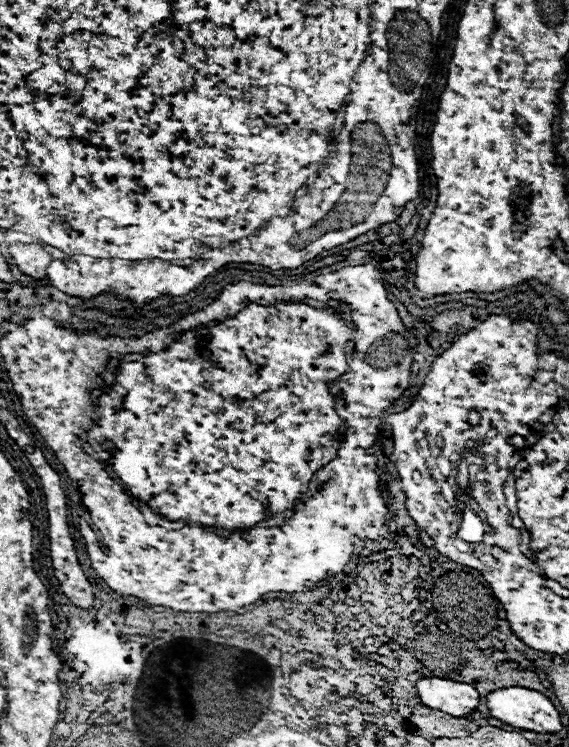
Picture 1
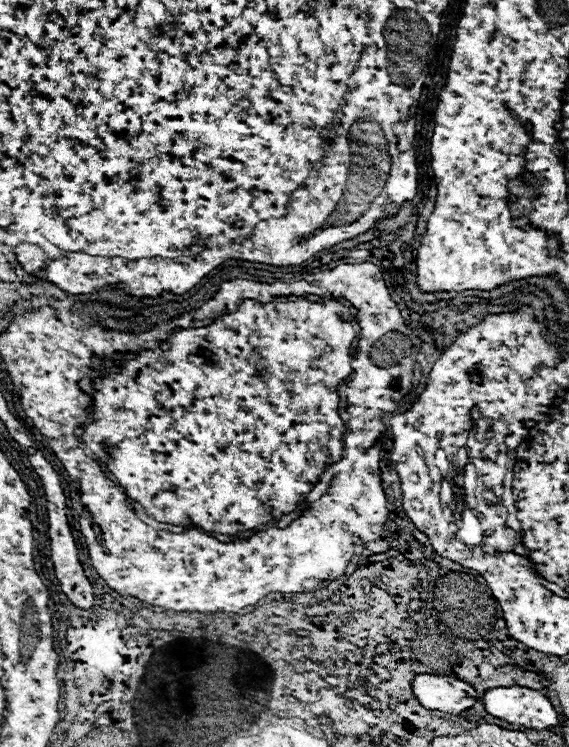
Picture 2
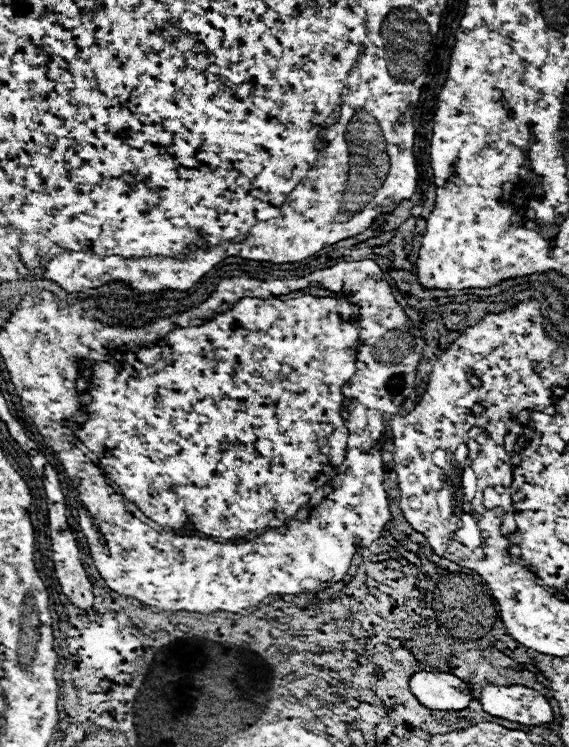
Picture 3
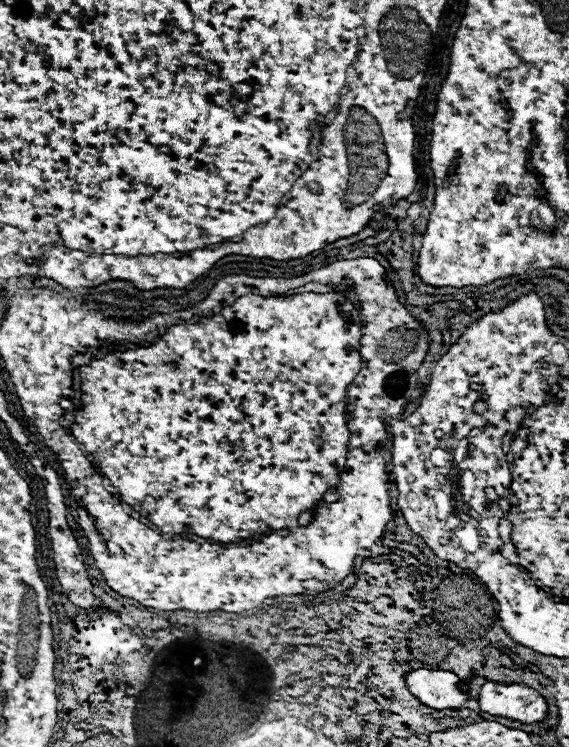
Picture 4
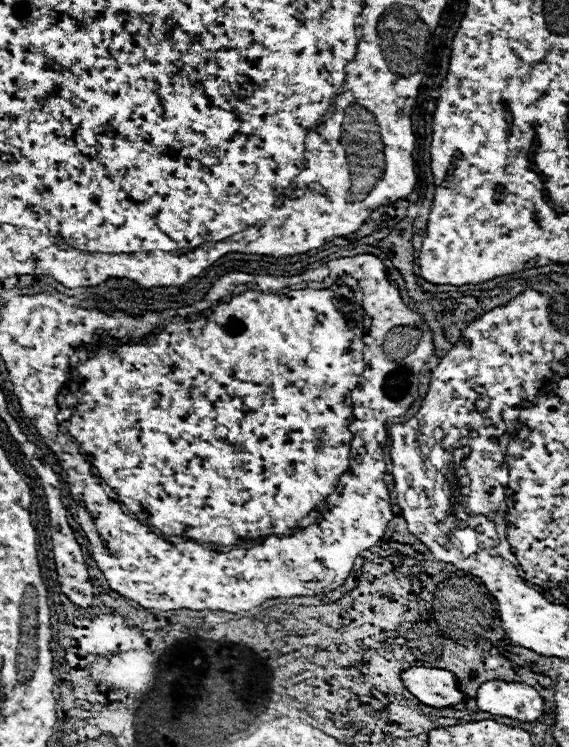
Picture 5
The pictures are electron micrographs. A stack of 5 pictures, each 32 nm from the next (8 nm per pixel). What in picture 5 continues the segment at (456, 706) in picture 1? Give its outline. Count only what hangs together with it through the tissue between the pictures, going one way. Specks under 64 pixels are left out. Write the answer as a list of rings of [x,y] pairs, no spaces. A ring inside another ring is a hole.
[[[408,668],[402,672],[404,686],[426,706],[452,708],[466,700],[466,694],[458,686],[458,678],[440,668]]]

